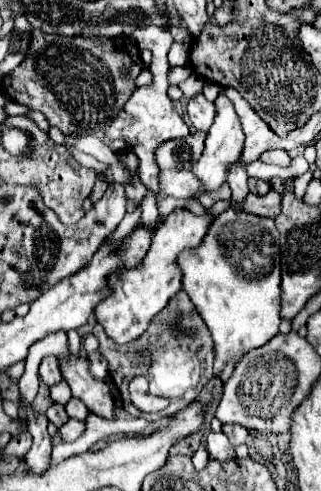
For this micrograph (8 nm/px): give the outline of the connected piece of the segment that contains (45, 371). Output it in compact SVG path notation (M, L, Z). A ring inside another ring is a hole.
M42 360L40 364L40 380L46 384L46 386L54 386L62 380L62 374L60 374L60 368L58 368L58 360Z

